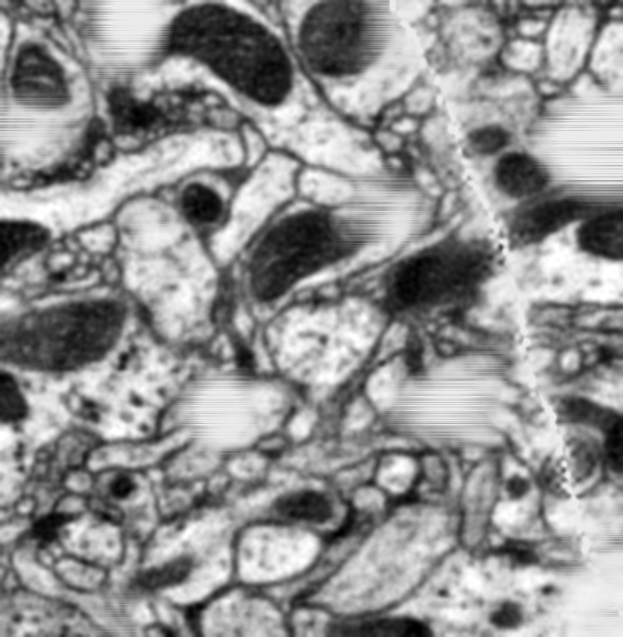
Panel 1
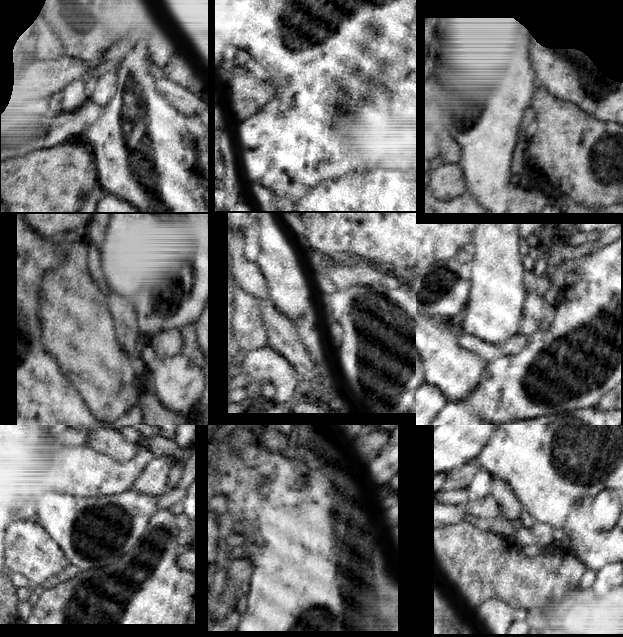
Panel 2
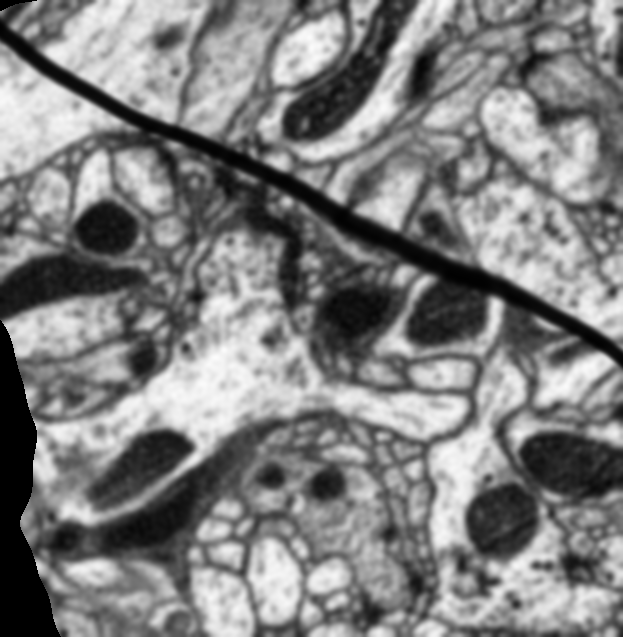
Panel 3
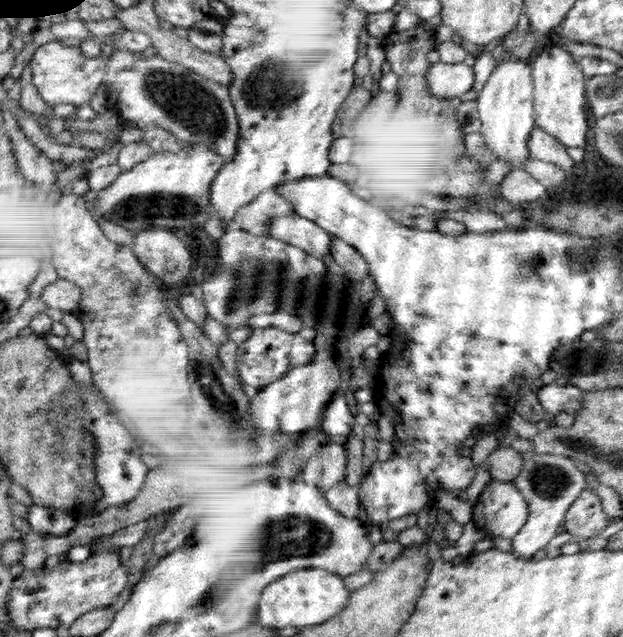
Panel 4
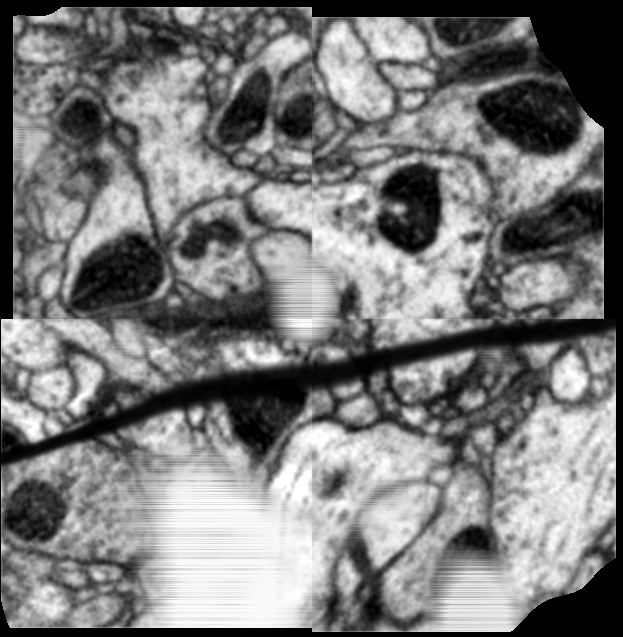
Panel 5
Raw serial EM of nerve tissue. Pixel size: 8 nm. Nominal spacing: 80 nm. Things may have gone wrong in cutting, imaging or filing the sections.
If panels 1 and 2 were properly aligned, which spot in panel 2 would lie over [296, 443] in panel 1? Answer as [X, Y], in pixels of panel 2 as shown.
[237, 277]

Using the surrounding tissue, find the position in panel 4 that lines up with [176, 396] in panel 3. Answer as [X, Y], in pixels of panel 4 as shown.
[549, 310]

